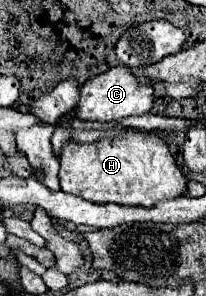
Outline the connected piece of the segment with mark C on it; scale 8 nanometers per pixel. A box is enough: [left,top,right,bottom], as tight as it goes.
[75,65,153,123]

